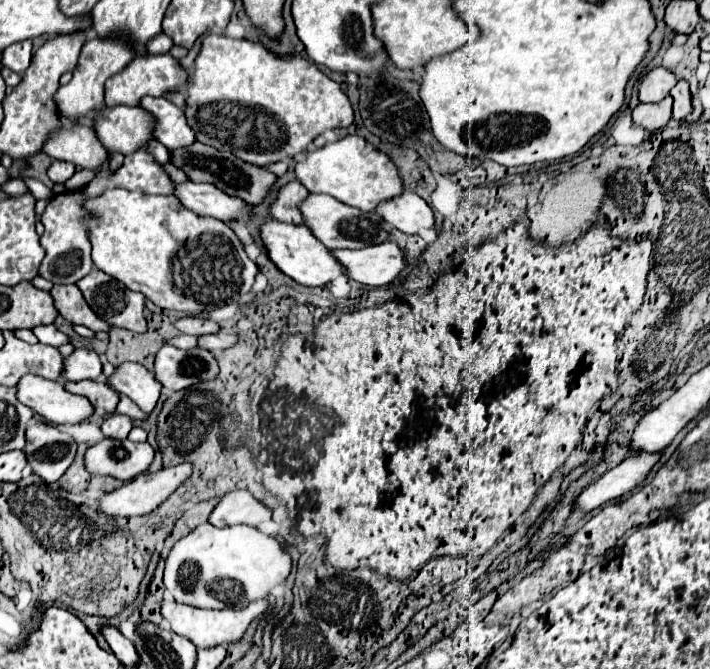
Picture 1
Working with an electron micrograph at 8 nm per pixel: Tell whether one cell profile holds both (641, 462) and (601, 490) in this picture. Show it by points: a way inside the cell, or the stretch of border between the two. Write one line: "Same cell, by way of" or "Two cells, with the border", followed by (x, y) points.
Same cell, by way of (621, 481)

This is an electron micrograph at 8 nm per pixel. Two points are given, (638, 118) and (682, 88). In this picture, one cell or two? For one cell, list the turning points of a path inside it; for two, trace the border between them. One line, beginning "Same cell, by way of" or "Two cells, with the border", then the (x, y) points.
Two cells, with the border (670, 95), (673, 97), (674, 100), (672, 111), (673, 122)

